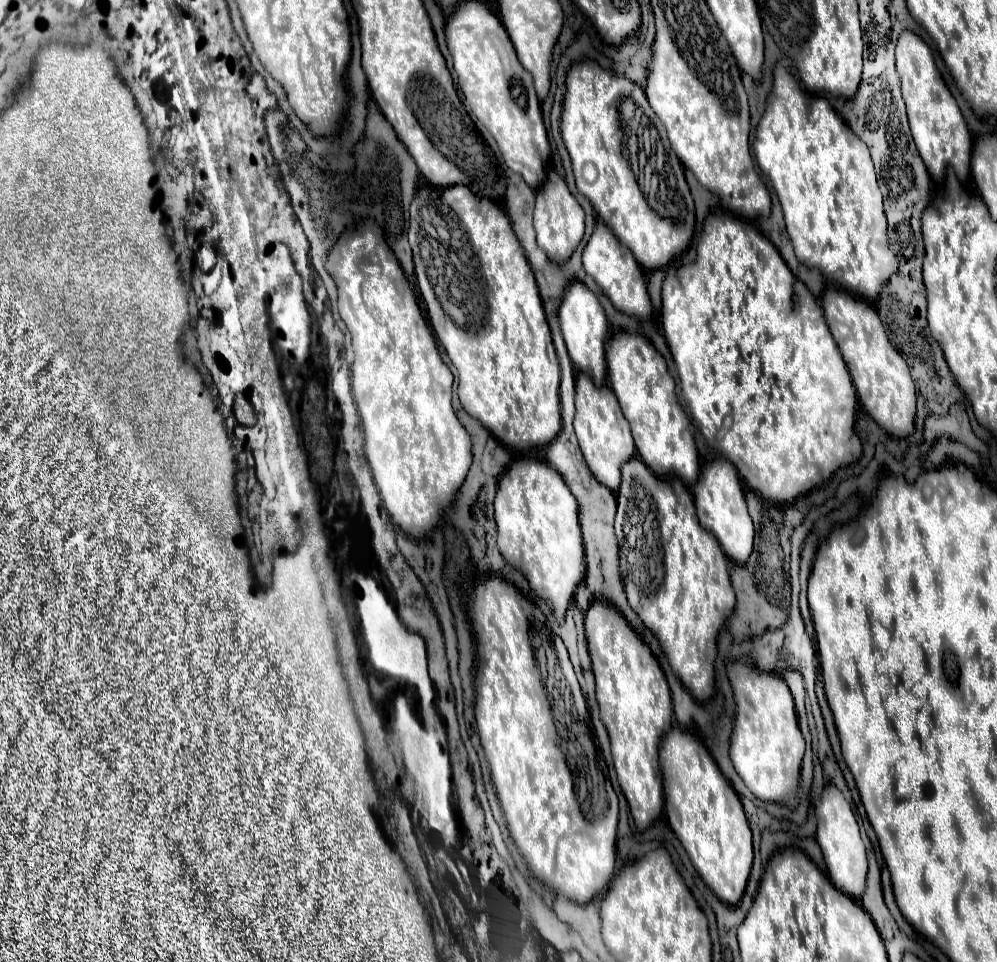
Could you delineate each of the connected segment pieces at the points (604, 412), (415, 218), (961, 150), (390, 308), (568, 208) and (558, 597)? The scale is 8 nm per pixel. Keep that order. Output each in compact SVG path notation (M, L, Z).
M580 372L576 376L576 418L574 418L576 438L580 442L582 454L596 480L610 490L620 486L620 466L630 460L636 452L630 426L620 410L618 398L612 394L610 386L596 386L588 374Z
M422 182L418 186L418 192L410 206L410 228L408 228L410 246L414 252L414 266L416 266L416 282L422 294L422 300L428 310L430 324L436 332L438 342L444 346L448 358L458 370L458 398L464 406L464 410L480 420L500 442L504 442L510 448L526 450L534 446L546 446L550 444L558 430L560 430L560 400L558 400L558 386L560 386L560 370L558 370L558 358L552 342L552 334L546 322L546 314L542 308L542 300L538 300L538 286L534 280L534 274L528 266L528 260L524 258L524 250L508 222L508 216L492 202L476 196L468 186L450 186L450 188L434 188L428 182Z
M902 30L896 44L896 70L900 74L902 84L902 96L908 110L908 122L914 136L914 142L918 146L918 152L930 172L930 176L940 182L946 174L946 168L952 168L960 182L966 184L970 178L970 152L972 152L972 136L968 132L968 126L964 122L964 116L960 114L960 108L946 88L944 80L940 78L940 72L934 64L930 48L924 44L922 38L918 38L910 30Z
M372 223L349 229L341 235L326 256L326 272L336 282L340 318L352 336L352 392L366 434L364 452L368 464L392 522L410 538L422 540L428 530L436 526L446 506L454 500L454 494L464 484L472 462L472 444L452 408L454 376L438 354L436 340L422 316L418 298L400 262L392 254L383 231Z
M546 168L548 182L536 194L536 210L534 210L534 230L538 236L538 246L546 252L552 262L564 262L572 256L576 246L584 236L584 210L570 194L562 176L556 174L554 168Z
M520 458L502 474L494 510L500 554L508 564L524 572L530 588L548 602L554 618L562 624L576 586L584 578L584 548L576 498L548 462Z

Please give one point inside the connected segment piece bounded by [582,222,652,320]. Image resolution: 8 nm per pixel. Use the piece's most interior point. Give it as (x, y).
(606, 259)

